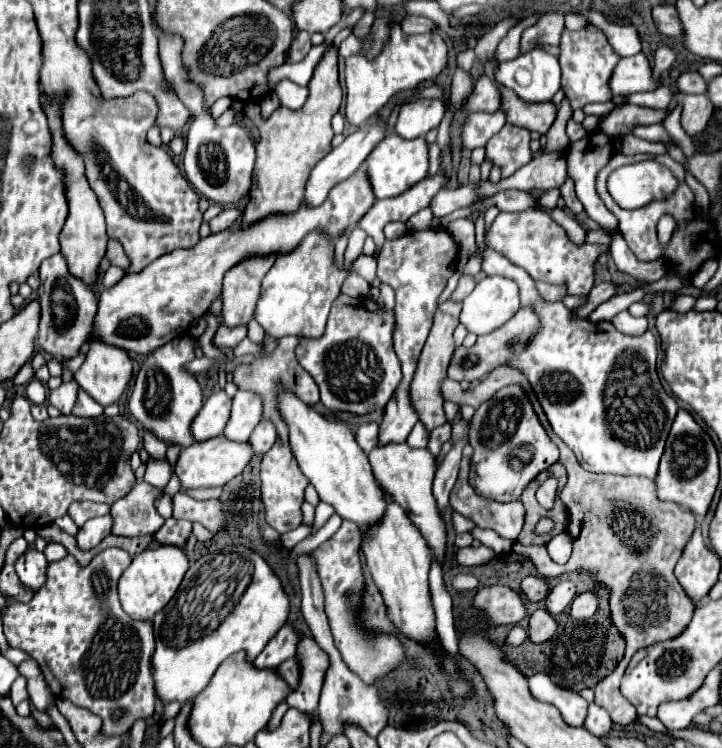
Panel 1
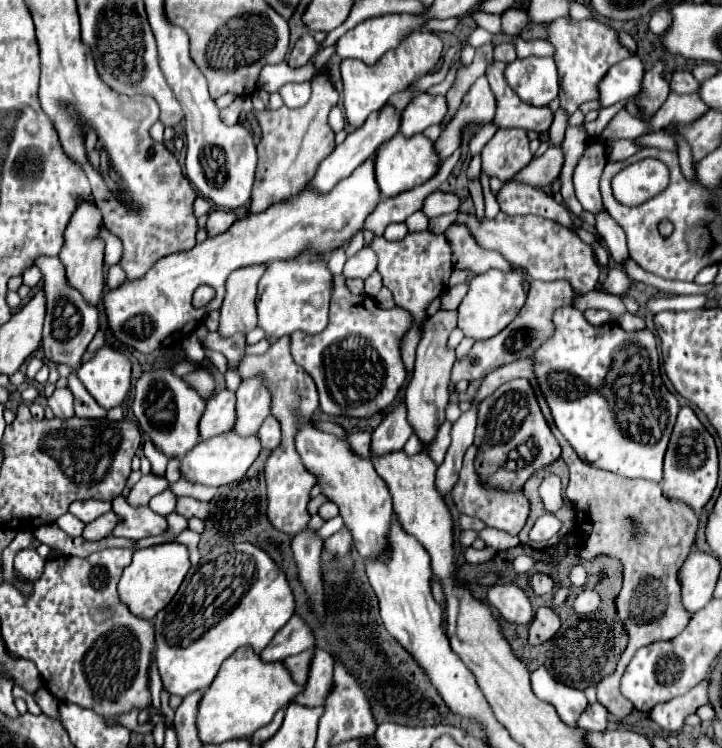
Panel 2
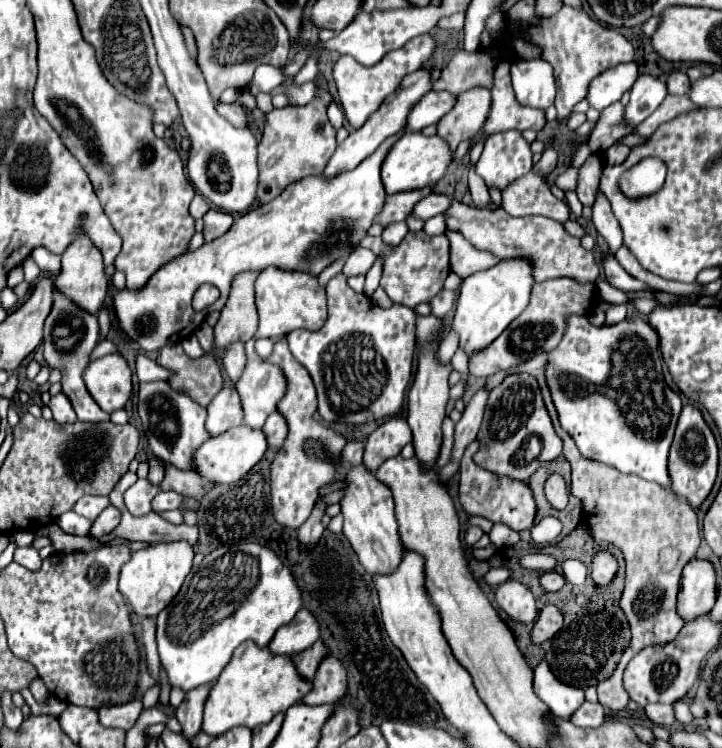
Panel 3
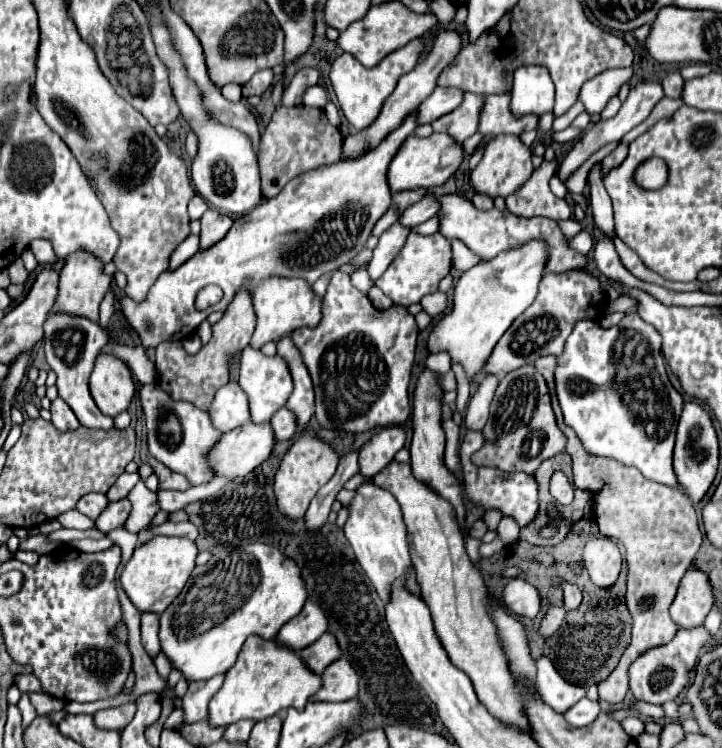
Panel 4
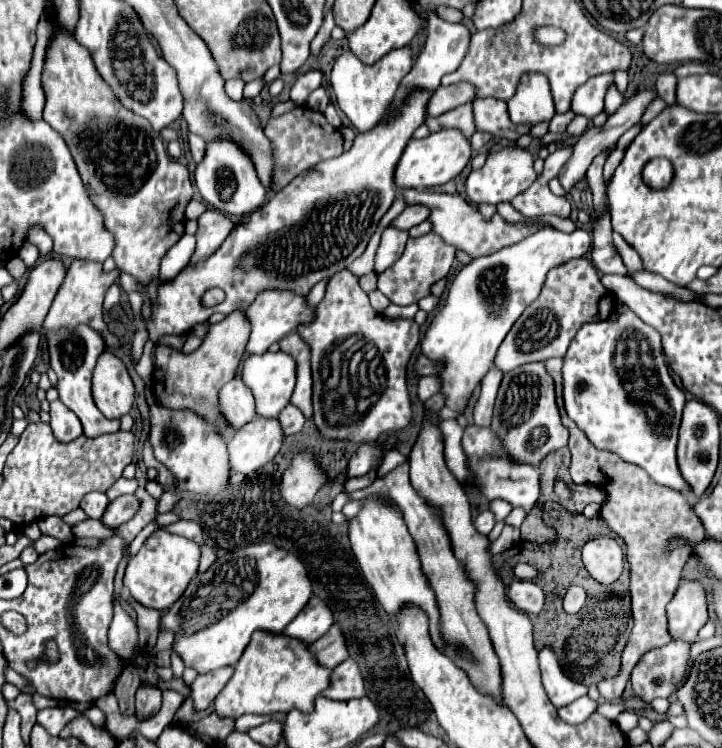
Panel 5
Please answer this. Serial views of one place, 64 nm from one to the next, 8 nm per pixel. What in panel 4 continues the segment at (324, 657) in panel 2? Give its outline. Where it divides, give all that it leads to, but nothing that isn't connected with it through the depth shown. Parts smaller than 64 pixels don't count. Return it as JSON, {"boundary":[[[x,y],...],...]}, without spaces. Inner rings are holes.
{"boundary":[[[340,658],[322,672],[322,688],[310,700],[344,702],[358,696],[358,676],[348,660]]]}

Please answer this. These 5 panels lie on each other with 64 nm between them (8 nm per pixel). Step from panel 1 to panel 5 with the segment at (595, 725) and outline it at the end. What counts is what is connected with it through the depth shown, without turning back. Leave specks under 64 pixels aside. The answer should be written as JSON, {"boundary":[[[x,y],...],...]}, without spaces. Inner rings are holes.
{"boundary":[[[582,696],[578,700],[574,700],[572,704],[564,706],[564,708],[558,708],[558,716],[568,722],[568,724],[580,724],[584,722],[592,712],[596,710],[596,702],[590,700],[588,696]]]}

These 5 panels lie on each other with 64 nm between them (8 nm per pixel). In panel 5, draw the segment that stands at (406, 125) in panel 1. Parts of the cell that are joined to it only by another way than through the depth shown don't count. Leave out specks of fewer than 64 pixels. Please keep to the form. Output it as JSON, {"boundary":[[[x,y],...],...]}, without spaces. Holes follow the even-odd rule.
{"boundary":[[[458,82],[458,84],[446,86],[446,88],[440,86],[440,88],[436,88],[434,96],[428,102],[428,116],[440,116],[442,112],[458,108],[474,98],[476,98],[476,88],[472,88],[472,84]]]}

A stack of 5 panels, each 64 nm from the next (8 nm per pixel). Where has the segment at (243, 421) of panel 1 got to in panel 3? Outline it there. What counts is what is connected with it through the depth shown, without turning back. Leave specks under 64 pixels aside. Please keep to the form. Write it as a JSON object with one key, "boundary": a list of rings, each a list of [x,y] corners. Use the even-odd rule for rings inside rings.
{"boundary":[[[249,340],[246,346],[246,366],[236,384],[236,390],[242,398],[244,424],[250,428],[262,428],[264,420],[276,410],[276,404],[284,398],[286,376],[276,364],[262,360],[254,349],[255,340]]]}

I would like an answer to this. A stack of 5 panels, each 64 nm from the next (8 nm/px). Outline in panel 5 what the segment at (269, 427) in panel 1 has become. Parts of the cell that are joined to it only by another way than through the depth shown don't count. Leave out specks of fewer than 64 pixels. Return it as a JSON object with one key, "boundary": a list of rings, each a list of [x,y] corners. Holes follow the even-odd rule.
{"boundary":[[[288,404],[280,414],[278,414],[278,420],[284,428],[284,434],[286,436],[292,436],[296,432],[302,430],[304,422],[306,422],[306,416],[300,412],[300,408],[296,408],[294,404]]]}

